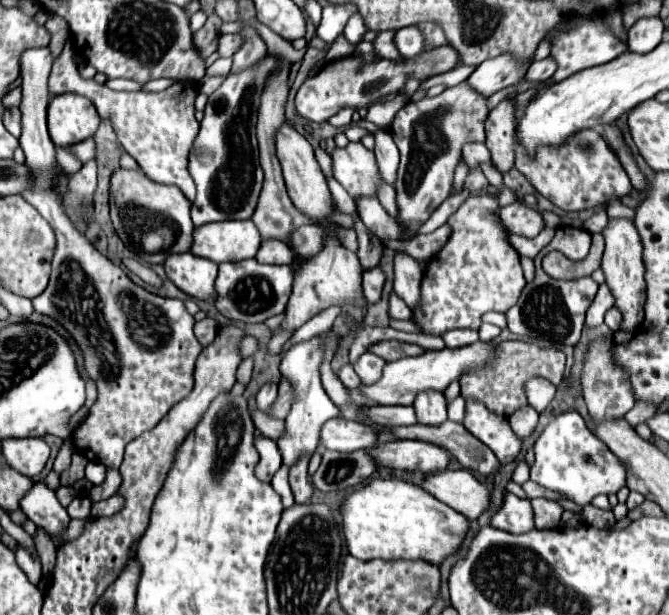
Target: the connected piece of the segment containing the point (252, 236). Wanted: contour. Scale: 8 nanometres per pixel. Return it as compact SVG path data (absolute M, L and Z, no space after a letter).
M214 222L194 230L194 242L190 252L208 258L216 264L240 262L242 258L254 258L260 250L262 236L254 222Z

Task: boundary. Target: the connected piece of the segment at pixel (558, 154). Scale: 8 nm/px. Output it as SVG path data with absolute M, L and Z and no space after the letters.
M594 130L578 132L574 138L570 138L570 142L560 148L538 148L534 160L530 160L518 146L514 166L532 182L532 186L542 196L546 196L552 204L566 212L594 208L606 204L612 196L622 198L632 190L630 178L620 160L610 150L608 142Z

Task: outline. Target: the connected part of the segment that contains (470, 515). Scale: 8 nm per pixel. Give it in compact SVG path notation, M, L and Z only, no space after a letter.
M444 470L426 474L422 488L456 512L464 514L468 520L478 518L490 502L486 486L472 476L470 470Z

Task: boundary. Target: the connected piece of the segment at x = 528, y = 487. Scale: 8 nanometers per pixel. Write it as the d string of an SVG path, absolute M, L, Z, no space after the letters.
M532 480L524 482L524 484L522 484L522 490L528 494L528 498L530 498L530 500L532 500L532 498L540 498L540 496L544 496L544 498L550 498L550 500L560 500L560 498L562 498L562 496L558 496L558 494L550 492L550 490L544 490L542 486L534 484Z

